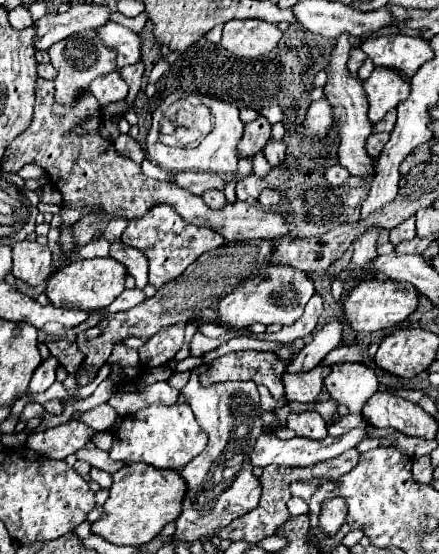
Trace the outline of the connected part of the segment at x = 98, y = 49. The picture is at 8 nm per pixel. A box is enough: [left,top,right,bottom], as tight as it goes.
[49,29,117,105]

